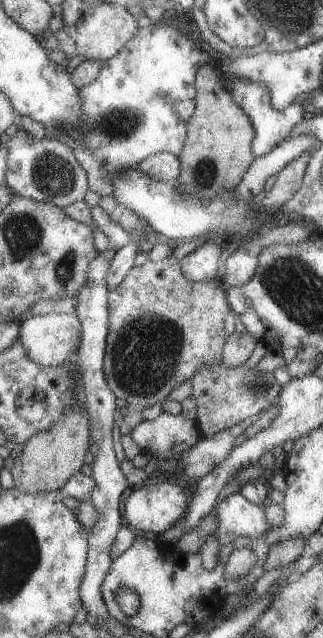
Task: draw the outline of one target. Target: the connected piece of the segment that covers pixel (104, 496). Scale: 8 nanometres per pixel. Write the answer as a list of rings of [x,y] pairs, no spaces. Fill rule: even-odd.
[[[109,247],[109,249],[107,249],[106,251],[100,252],[100,255],[95,260],[93,260],[92,264],[88,268],[88,275],[89,275],[88,283],[76,295],[76,297],[78,298],[78,305],[76,308],[76,313],[77,313],[77,316],[81,319],[81,324],[83,325],[83,343],[80,346],[79,352],[77,352],[78,366],[79,366],[80,374],[81,374],[81,380],[83,382],[84,390],[86,393],[86,397],[85,397],[86,398],[85,399],[86,412],[88,413],[88,416],[90,417],[90,452],[94,456],[94,463],[91,465],[92,467],[91,475],[93,477],[93,480],[95,480],[96,482],[96,487],[95,487],[95,490],[93,491],[91,502],[95,505],[95,508],[98,514],[96,521],[95,521],[95,526],[93,526],[93,528],[91,528],[91,530],[89,531],[88,567],[86,568],[86,573],[85,573],[84,579],[82,580],[82,585],[80,586],[80,595],[82,596],[82,600],[87,604],[89,612],[97,613],[97,614],[107,614],[107,613],[109,614],[106,604],[104,603],[100,588],[104,582],[104,578],[107,576],[107,573],[110,571],[110,566],[111,566],[111,563],[113,562],[111,555],[110,555],[110,550],[111,550],[111,547],[113,546],[113,541],[115,540],[115,537],[117,536],[117,533],[119,532],[119,530],[121,530],[121,526],[123,526],[123,524],[121,524],[121,518],[123,518],[123,512],[121,512],[121,498],[123,498],[123,492],[125,492],[125,488],[127,488],[128,486],[127,480],[125,479],[125,474],[121,472],[121,466],[119,465],[120,464],[119,460],[117,460],[117,454],[115,454],[115,448],[113,448],[113,426],[115,426],[115,419],[117,418],[117,414],[119,414],[118,411],[123,411],[123,410],[119,410],[119,408],[117,407],[118,396],[113,392],[113,390],[111,390],[111,387],[109,386],[109,383],[107,380],[107,376],[105,376],[105,372],[103,372],[103,370],[105,370],[105,368],[103,368],[103,360],[105,360],[105,346],[107,346],[107,336],[109,336],[109,333],[110,333],[109,297],[110,297],[111,290],[107,284],[107,275],[110,273],[111,263],[112,263],[113,257],[116,255],[116,252],[117,250],[114,249],[113,247]]]

